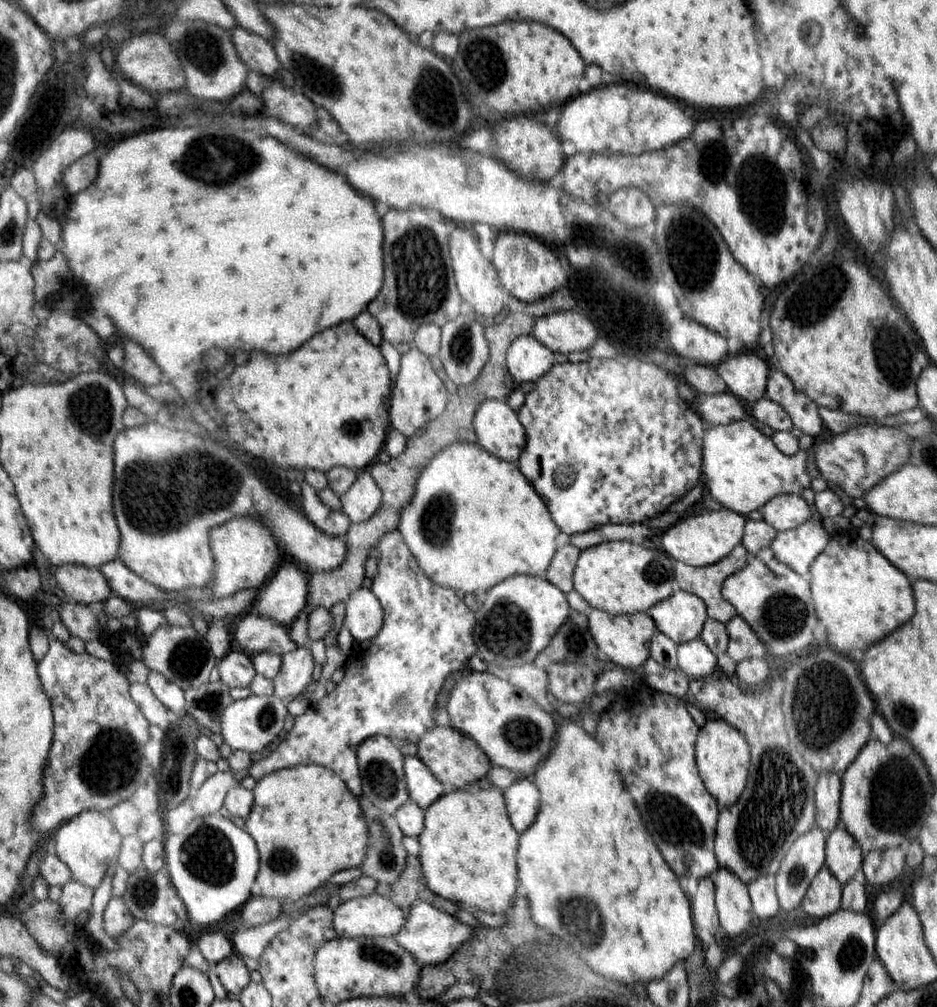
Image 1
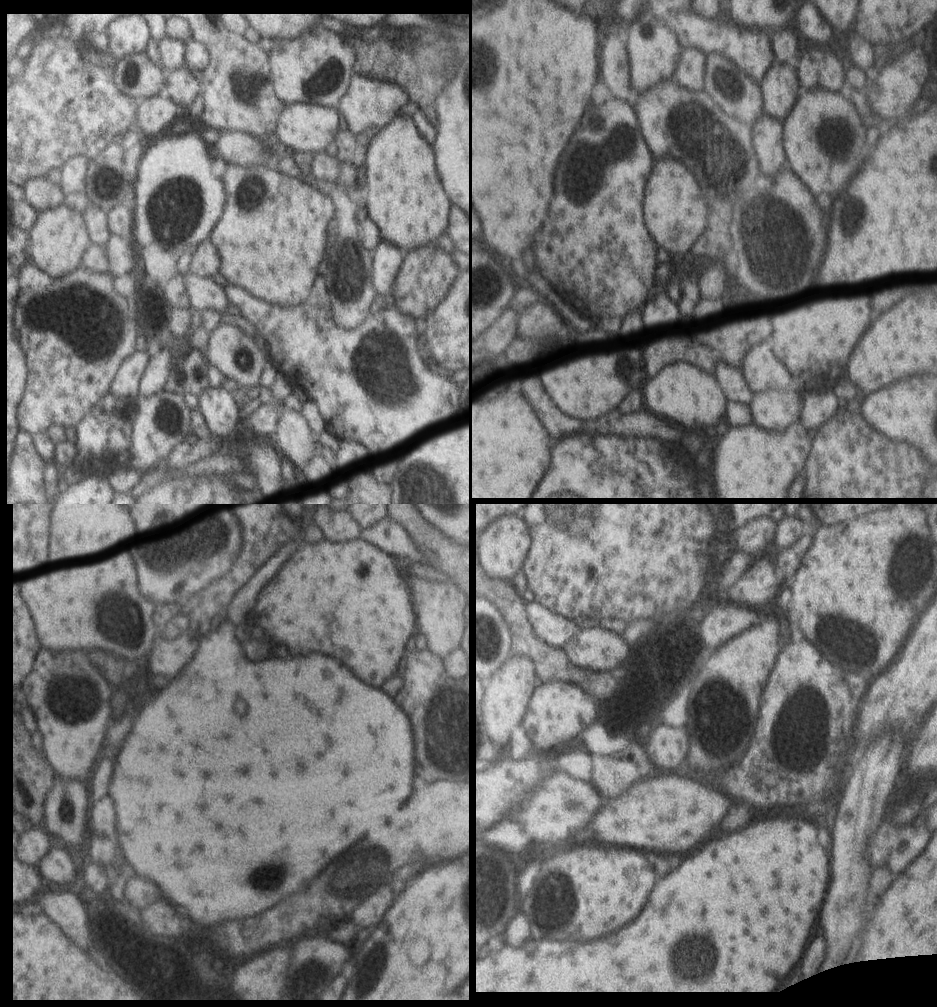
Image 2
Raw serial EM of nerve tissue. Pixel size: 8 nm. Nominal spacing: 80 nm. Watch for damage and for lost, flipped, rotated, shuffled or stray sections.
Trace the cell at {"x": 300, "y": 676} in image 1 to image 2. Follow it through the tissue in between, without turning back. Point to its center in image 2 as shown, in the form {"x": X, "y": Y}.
{"x": 293, "y": 437}

